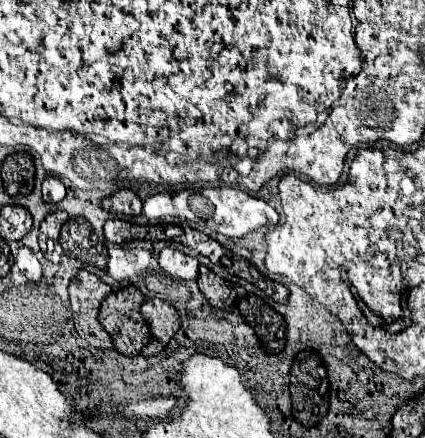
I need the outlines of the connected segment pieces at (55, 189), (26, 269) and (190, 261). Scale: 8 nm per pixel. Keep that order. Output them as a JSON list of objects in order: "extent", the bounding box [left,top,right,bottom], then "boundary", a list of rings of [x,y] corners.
[{"extent":[42,178,66,202],"boundary":[[[46,178],[44,184],[42,184],[42,196],[44,196],[44,202],[60,202],[64,196],[66,196],[66,188],[64,184],[58,180],[58,178]]]},{"extent":[16,246,42,282],"boundary":[[[22,246],[22,248],[18,250],[16,266],[18,266],[18,270],[20,270],[30,282],[38,282],[38,280],[42,278],[42,266],[40,266],[36,254],[34,254],[30,248],[26,248],[26,246]]]},{"extent":[158,248,200,280],"boundary":[[[164,248],[160,252],[160,258],[158,258],[162,270],[174,278],[180,278],[180,280],[192,280],[198,276],[198,266],[200,262],[180,250],[172,250],[172,248]]]}]

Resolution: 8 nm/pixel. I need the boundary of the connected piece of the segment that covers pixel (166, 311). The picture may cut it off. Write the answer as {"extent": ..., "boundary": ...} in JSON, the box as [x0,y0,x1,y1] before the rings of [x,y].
{"extent":[140,298,172,356],"boundary":[[[160,298],[146,300],[140,308],[146,326],[152,332],[150,344],[142,350],[142,356],[154,356],[164,350],[168,336],[172,336],[172,306]]]}

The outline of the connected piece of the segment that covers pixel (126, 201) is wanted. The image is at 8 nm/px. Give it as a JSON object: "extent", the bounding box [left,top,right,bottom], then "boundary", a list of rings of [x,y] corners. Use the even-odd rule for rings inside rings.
{"extent":[110,190,142,216],"boundary":[[[120,190],[110,198],[110,210],[116,214],[138,216],[142,212],[142,200],[132,190]]]}

